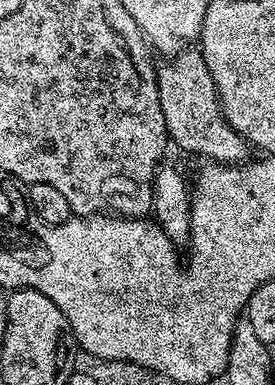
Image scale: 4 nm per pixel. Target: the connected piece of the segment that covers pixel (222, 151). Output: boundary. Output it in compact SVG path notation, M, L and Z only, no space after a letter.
M202 55L174 57L172 64L158 69L159 97L161 114L165 114L165 126L170 143L183 152L192 152L195 156L207 156L208 161L217 164L242 164L248 159L249 145L241 134L229 126L219 104L217 86L209 66L205 66Z

